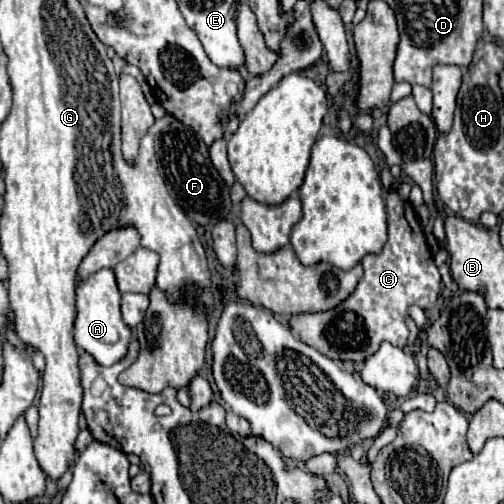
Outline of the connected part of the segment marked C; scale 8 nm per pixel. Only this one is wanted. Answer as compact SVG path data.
M390 191L386 197L388 209L388 241L380 255L366 255L362 259L364 277L360 279L354 295L326 313L292 315L288 325L304 343L318 347L324 355L338 363L354 363L372 355L386 339L396 347L404 347L408 339L408 327L404 317L408 305L416 303L422 309L430 309L440 291L440 273L432 261L430 249L424 239L424 231L416 219L412 205Z

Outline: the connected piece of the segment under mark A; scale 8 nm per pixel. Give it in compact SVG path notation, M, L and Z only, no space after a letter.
M100 269L98 273L80 279L76 287L76 321L74 321L74 341L80 349L88 351L100 365L108 367L122 359L130 341L130 327L120 315L120 291L112 269Z

